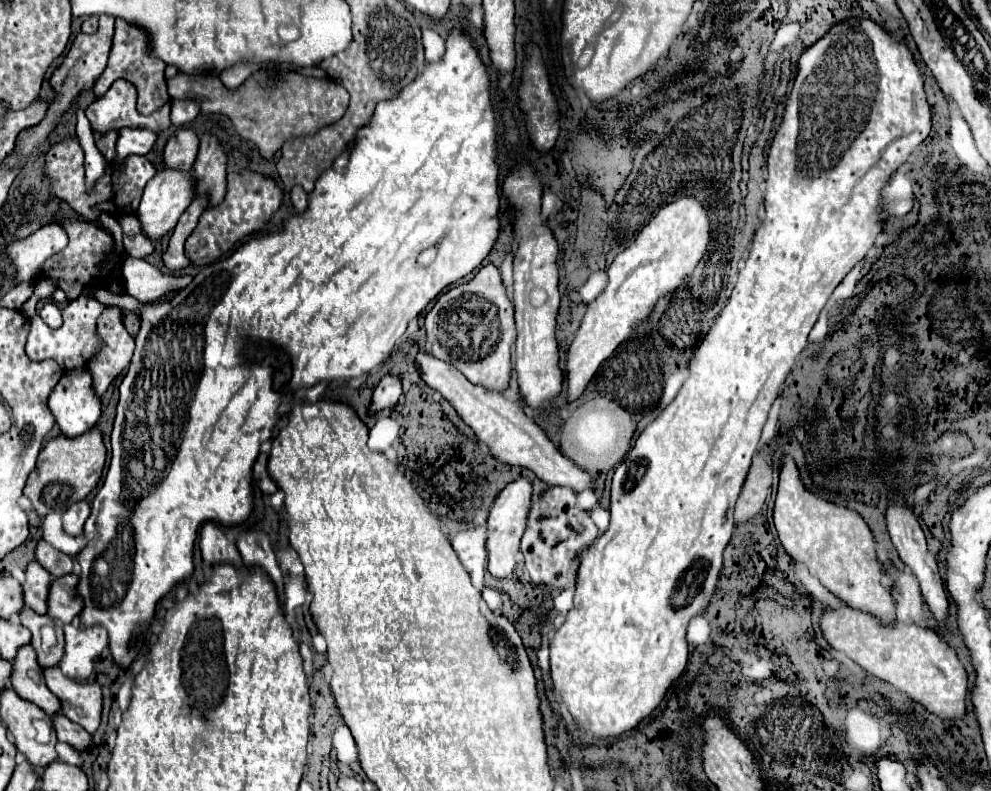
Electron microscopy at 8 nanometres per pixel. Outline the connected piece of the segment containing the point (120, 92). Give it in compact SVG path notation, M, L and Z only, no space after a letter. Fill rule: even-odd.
M114 81L112 87L96 99L88 109L86 117L94 133L108 133L122 127L140 127L152 129L154 133L166 131L170 123L170 105L164 105L152 115L140 115L136 111L136 89L130 81Z

